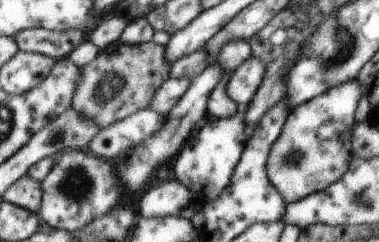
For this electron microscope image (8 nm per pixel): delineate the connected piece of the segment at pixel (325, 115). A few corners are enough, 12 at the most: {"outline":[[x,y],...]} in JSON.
{"outline":[[355,78],[296,106],[269,149],[286,204],[345,174]]}

